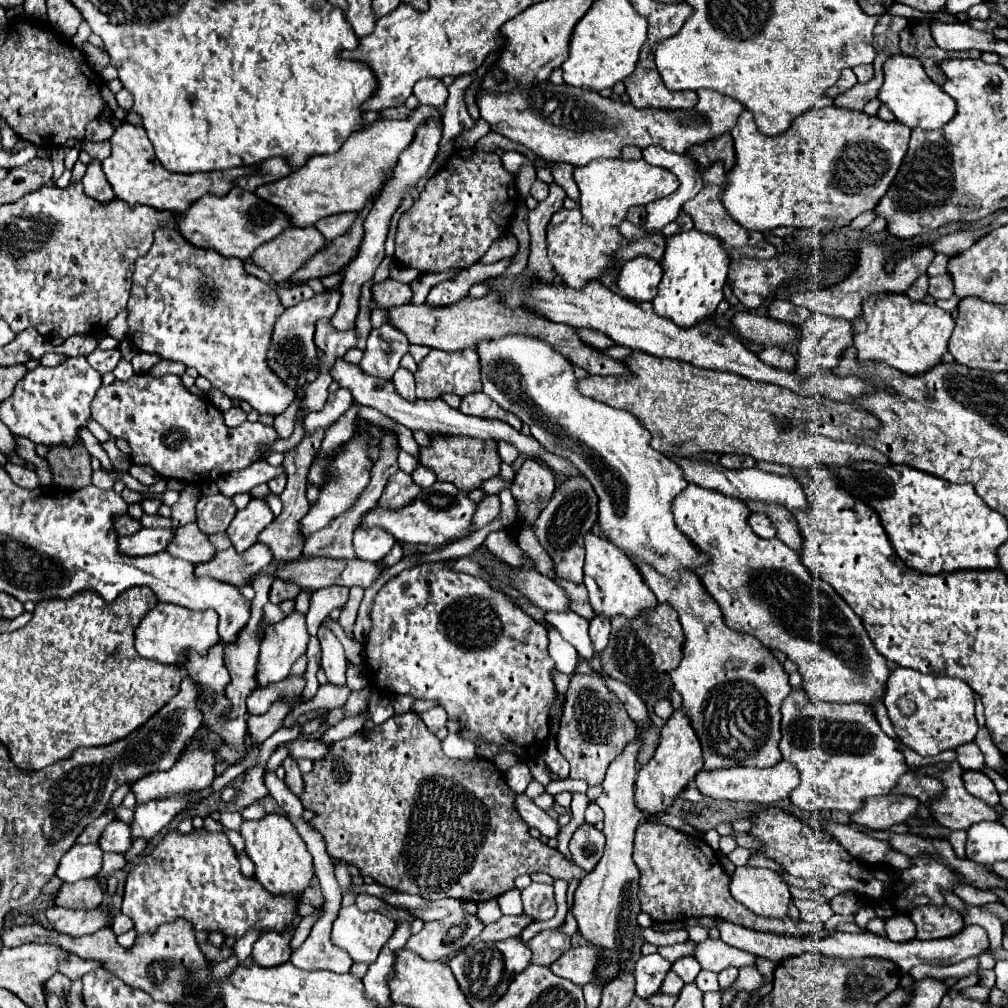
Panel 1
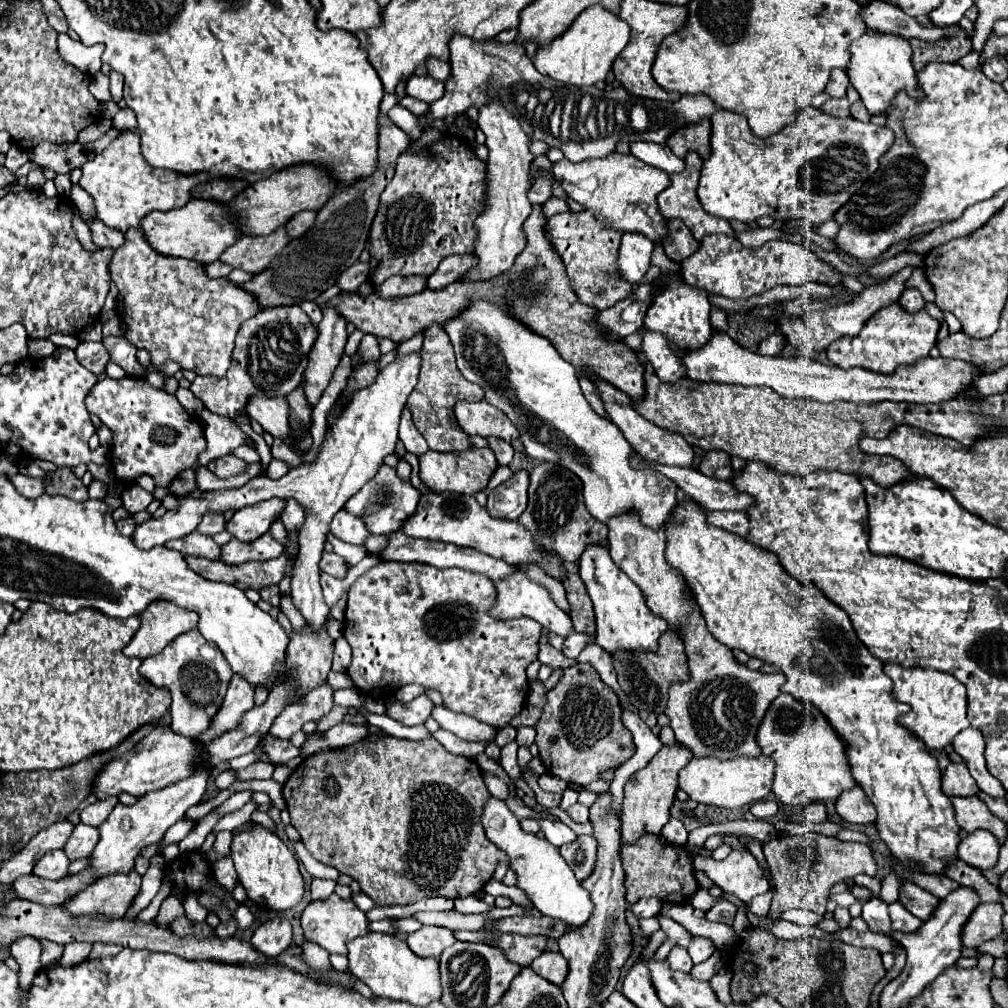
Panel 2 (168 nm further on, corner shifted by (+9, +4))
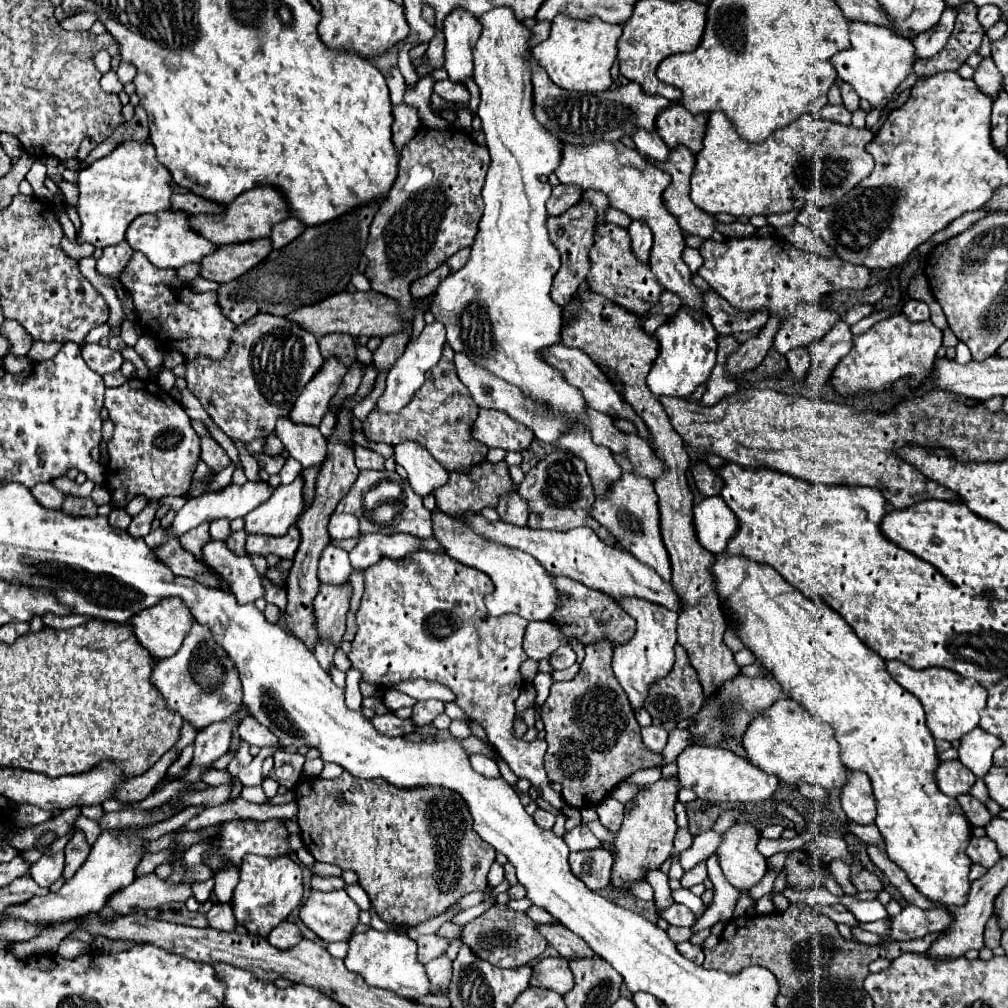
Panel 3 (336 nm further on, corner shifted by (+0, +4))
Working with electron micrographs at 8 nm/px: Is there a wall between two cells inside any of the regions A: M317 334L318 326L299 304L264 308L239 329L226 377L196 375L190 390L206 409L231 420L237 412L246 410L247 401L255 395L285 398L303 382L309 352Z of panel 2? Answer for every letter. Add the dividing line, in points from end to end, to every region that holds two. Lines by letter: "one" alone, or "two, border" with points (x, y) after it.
A: one

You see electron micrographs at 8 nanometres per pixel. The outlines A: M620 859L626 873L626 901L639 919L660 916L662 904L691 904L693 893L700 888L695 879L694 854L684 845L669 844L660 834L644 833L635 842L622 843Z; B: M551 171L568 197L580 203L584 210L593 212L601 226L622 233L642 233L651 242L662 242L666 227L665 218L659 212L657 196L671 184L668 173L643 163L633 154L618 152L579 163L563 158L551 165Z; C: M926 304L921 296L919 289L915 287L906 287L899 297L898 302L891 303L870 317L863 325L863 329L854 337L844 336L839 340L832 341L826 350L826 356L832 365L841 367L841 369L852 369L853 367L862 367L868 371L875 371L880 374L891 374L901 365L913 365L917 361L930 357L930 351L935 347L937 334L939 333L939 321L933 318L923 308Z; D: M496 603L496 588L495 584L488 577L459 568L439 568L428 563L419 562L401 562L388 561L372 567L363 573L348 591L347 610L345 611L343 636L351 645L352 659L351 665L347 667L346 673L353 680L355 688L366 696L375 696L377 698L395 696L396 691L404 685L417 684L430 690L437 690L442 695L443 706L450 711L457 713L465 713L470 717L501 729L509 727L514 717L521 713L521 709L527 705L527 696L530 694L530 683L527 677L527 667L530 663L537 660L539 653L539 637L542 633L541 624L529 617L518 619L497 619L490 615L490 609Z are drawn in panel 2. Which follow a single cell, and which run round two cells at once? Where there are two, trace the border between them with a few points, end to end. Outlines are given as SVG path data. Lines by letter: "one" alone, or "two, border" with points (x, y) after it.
A: two, border (662, 903), (655, 896), (648, 896), (639, 898), (630, 906)
B: one
C: two, border (898, 301), (909, 312), (918, 311), (922, 308)
D: one

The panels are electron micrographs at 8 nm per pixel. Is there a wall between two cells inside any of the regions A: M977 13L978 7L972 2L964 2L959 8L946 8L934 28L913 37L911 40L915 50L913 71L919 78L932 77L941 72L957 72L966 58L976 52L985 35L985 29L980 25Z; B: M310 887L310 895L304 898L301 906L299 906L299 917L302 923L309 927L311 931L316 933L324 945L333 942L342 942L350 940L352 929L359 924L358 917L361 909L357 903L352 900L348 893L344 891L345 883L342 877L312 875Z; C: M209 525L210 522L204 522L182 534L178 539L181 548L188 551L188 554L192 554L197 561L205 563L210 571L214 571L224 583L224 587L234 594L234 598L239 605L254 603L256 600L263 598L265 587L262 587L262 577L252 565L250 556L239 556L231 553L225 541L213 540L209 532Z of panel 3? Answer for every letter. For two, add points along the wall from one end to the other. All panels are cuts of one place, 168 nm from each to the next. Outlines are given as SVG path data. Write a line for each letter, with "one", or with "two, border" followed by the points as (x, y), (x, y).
A: two, border (959, 8), (955, 14), (953, 28), (945, 45), (932, 56), (926, 59), (915, 60)
B: two, border (343, 889), (328, 890), (313, 890)
C: two, border (213, 540), (210, 540), (202, 548), (204, 562)

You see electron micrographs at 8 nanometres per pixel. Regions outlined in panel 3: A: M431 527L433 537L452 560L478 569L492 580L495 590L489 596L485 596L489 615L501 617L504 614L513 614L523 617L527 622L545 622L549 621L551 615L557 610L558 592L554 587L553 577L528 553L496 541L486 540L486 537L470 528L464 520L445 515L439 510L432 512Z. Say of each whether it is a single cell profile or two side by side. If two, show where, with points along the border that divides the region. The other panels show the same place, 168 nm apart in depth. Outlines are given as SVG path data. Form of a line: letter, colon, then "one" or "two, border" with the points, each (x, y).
A: one

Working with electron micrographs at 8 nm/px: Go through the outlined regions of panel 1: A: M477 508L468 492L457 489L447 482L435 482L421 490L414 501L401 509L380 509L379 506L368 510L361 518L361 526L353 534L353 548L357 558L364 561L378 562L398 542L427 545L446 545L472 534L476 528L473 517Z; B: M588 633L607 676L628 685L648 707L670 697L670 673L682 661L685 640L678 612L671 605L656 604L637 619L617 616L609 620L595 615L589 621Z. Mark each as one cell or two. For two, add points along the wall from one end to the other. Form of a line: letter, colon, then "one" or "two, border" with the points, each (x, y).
A: two, border (361, 526), (383, 527), (397, 539)
B: two, border (611, 620), (608, 642), (599, 656)

